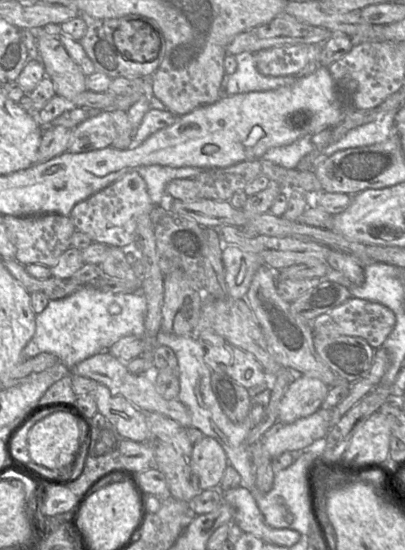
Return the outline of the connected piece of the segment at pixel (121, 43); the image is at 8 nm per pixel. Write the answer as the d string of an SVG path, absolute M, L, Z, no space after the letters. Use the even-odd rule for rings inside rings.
M133 20L124 23L113 33L117 50L128 60L145 63L155 60L159 54L159 33L149 24Z

